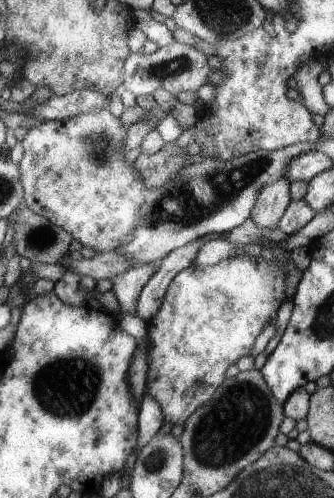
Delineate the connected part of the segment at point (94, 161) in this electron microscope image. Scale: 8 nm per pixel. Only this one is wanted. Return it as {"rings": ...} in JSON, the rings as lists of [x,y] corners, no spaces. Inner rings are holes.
{"rings":[[[107,108],[85,113],[75,118],[63,119],[60,121],[42,121],[40,126],[28,130],[24,140],[20,142],[23,147],[23,156],[19,166],[22,174],[22,184],[24,191],[25,206],[36,215],[45,217],[55,226],[66,230],[74,240],[82,243],[85,247],[93,248],[96,253],[106,253],[118,249],[121,245],[126,245],[131,240],[131,234],[135,232],[135,226],[138,225],[139,210],[146,202],[148,188],[142,182],[142,176],[135,170],[132,163],[126,160],[126,138],[127,132],[122,126],[120,118],[115,118]]]}

